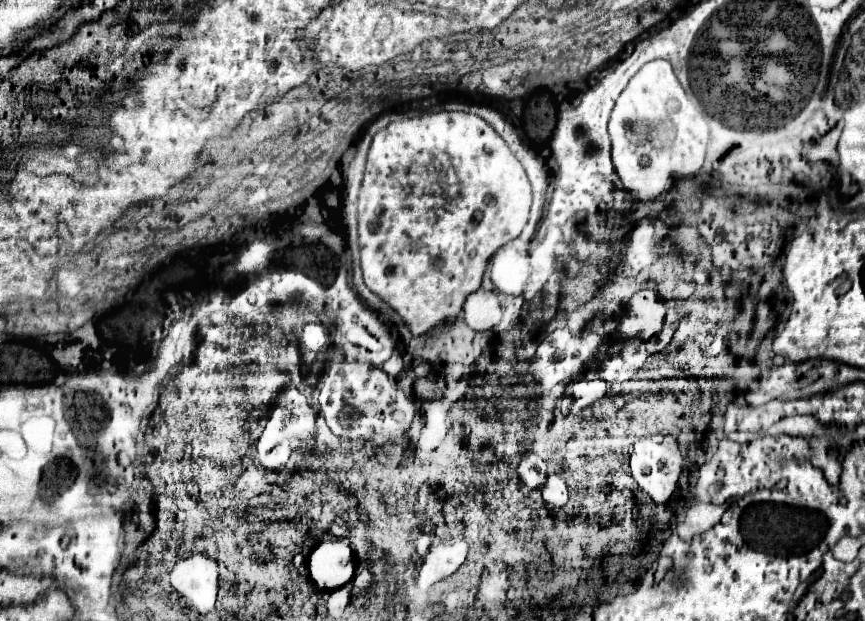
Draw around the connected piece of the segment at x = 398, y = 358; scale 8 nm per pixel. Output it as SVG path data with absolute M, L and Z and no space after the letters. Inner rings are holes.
M394 353L394 355L382 365L382 369L384 369L388 375L392 375L392 377L400 375L400 371L404 369L404 365L402 365L402 355L400 355L400 353Z

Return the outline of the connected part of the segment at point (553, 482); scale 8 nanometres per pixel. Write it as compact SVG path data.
M548 473L548 481L542 485L542 497L550 509L558 509L568 501L568 489L562 477L556 473Z

